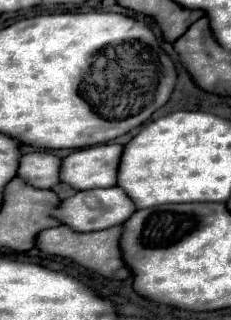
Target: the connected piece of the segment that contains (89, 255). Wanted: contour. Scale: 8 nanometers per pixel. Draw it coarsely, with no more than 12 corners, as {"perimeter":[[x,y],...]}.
{"perimeter":[[118,225],[40,231],[36,247],[106,279],[126,279]]}

